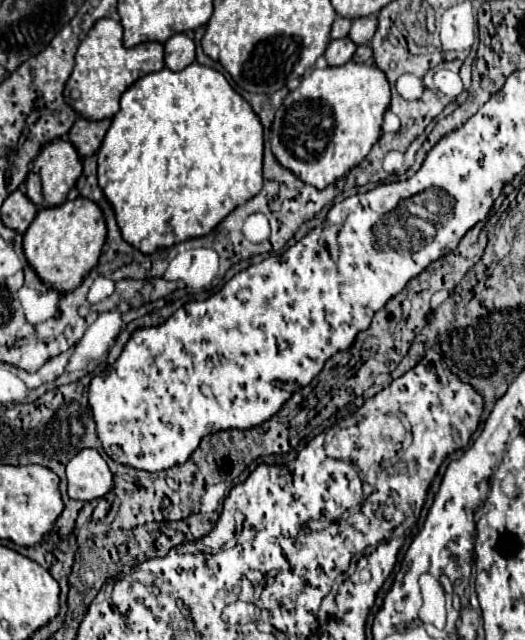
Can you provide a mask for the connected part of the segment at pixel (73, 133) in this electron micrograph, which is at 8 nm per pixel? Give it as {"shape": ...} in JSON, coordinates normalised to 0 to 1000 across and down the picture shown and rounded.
{"shape":[[[149,183],[130,208],[130,217],[141,223],[141,230],[156,245],[179,242],[190,233],[206,198],[210,198],[210,186],[175,189],[164,183]]]}

